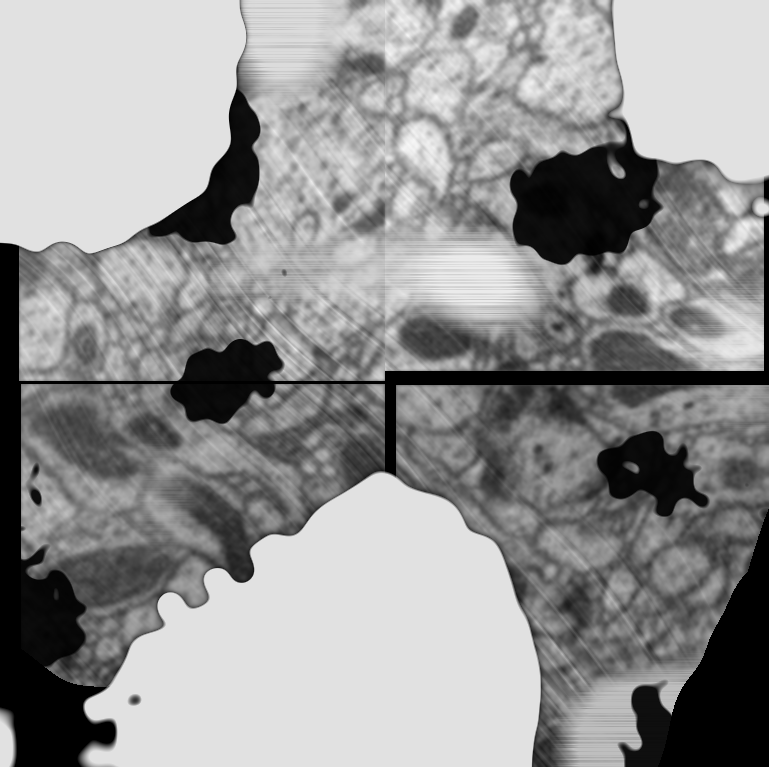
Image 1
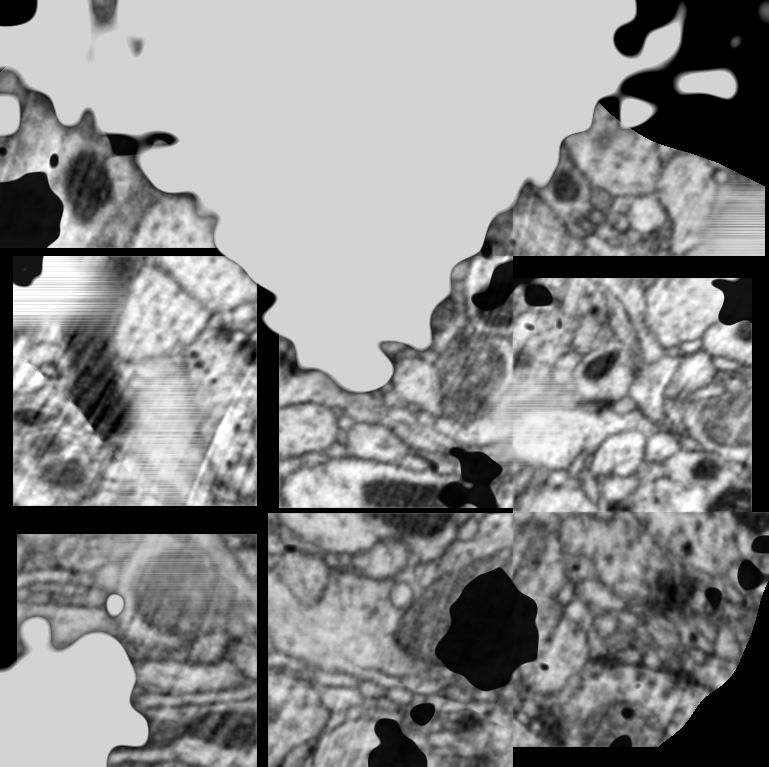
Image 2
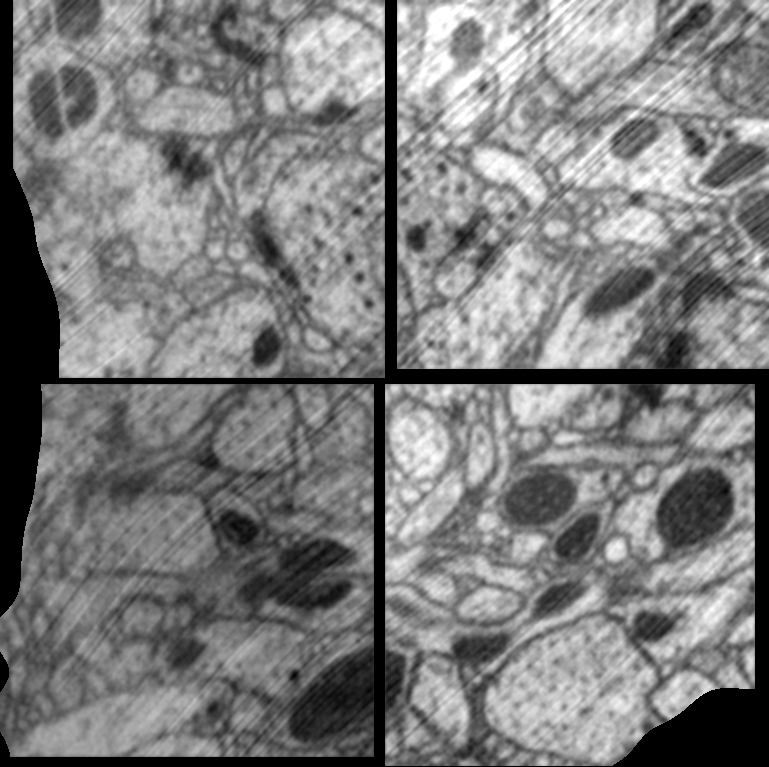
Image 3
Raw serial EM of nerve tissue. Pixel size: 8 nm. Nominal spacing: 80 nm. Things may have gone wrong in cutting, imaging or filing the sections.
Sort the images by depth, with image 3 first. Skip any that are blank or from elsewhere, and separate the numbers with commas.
3, 1, 2

